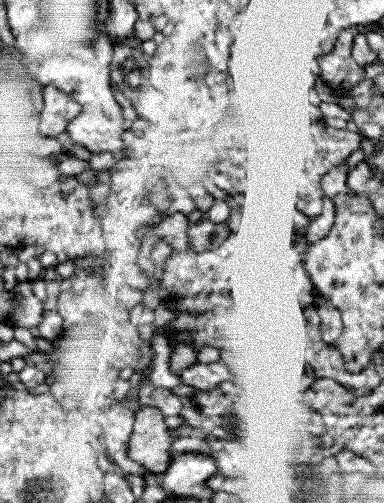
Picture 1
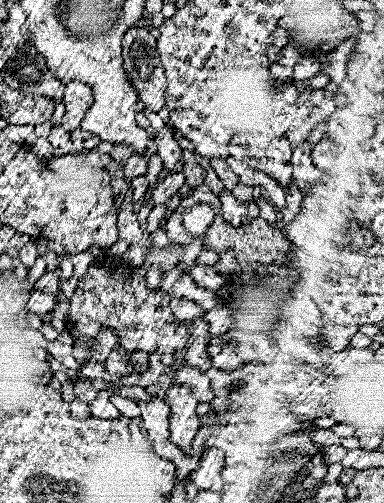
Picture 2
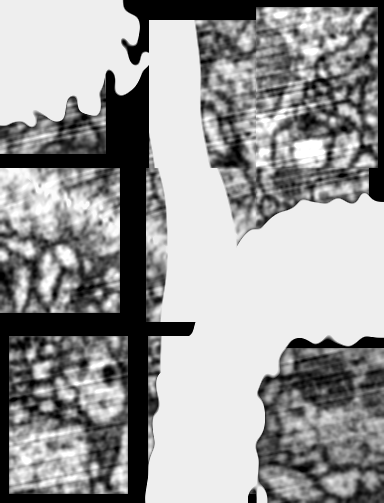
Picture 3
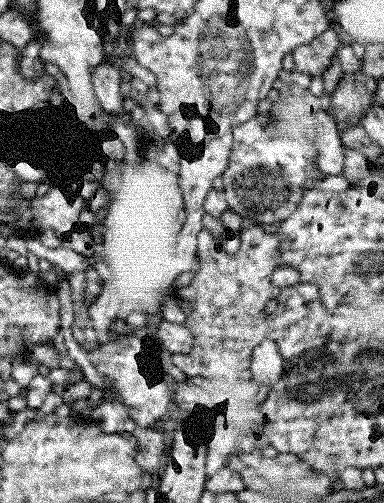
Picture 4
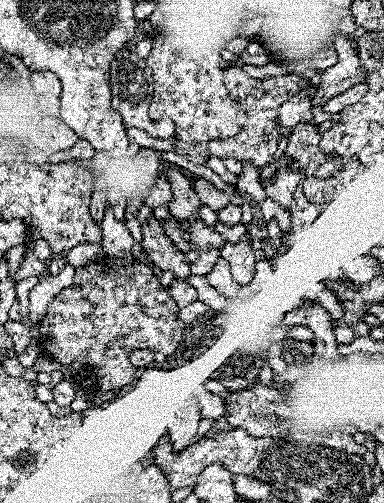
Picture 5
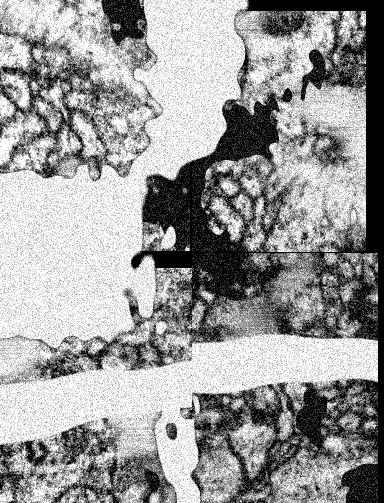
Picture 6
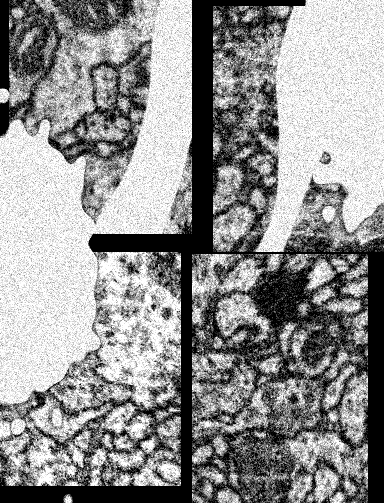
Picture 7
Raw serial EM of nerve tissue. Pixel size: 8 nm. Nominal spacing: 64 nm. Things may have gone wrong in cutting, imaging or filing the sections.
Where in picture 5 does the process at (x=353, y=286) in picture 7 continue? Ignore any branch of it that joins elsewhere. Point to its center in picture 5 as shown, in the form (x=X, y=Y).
(x=180, y=292)

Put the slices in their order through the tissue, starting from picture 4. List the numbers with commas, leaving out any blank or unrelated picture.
4, 3, 6, 1, 2, 7, 5

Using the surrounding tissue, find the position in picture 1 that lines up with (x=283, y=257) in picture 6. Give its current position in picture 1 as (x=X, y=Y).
(x=96, y=263)

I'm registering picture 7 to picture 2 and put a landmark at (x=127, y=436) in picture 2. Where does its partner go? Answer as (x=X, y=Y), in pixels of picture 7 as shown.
(x=269, y=195)

